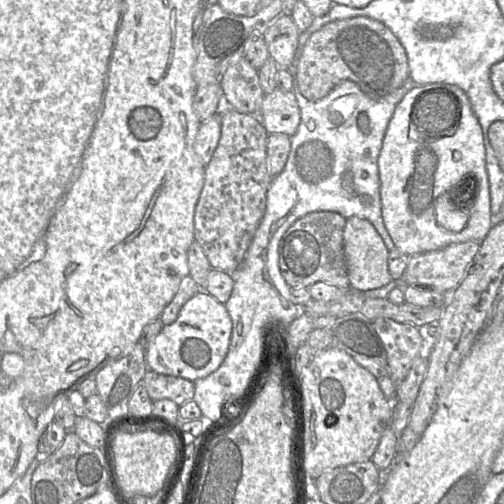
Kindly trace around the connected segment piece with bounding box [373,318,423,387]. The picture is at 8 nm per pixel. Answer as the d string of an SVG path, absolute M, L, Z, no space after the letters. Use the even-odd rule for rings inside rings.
M378 318L373 326L386 351L389 377L397 387L419 357L423 338L418 327L389 318Z

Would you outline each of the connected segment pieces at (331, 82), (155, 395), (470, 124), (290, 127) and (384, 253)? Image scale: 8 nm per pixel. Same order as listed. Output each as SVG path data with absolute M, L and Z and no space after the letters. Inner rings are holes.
M358 16L325 24L303 47L297 63L297 86L309 101L327 96L340 82L354 82L369 98L379 100L409 78L406 51L394 33L382 22Z
M148 369L142 381L152 401L171 399L181 406L193 400L195 385L188 379L163 375Z
M430 83L426 85L418 85L412 88L396 106L394 113L389 121L384 139L382 149L378 157L378 169L380 178L380 197L382 206L382 218L384 225L392 238L396 248L408 255L415 255L423 252L433 251L443 248L454 243L462 243L470 240L481 242L492 228L492 214L490 204L490 190L489 180L486 171L486 156L483 142L482 127L472 109L472 105L466 93L458 86L446 83ZM442 194L456 194L462 197L470 206L471 210L468 213L467 222L465 226L457 231L450 232L445 229L437 220L436 217L436 202Z
M276 88L264 94L260 114L262 124L269 134L285 133L292 136L300 123L300 109L292 91Z
M357 216L348 218L343 232L343 245L352 289L368 291L381 288L392 281L388 270L389 250L369 220Z

